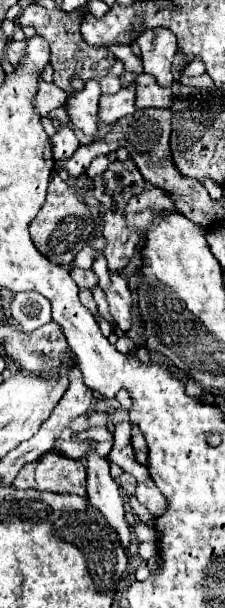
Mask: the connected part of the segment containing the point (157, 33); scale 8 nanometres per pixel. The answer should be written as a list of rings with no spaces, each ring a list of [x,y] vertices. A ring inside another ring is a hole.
[[[164,26],[148,28],[146,32],[140,34],[136,44],[140,46],[140,52],[142,52],[144,72],[152,74],[158,84],[172,86],[174,78],[172,78],[170,66],[172,66],[174,52],[178,48],[176,36]]]

